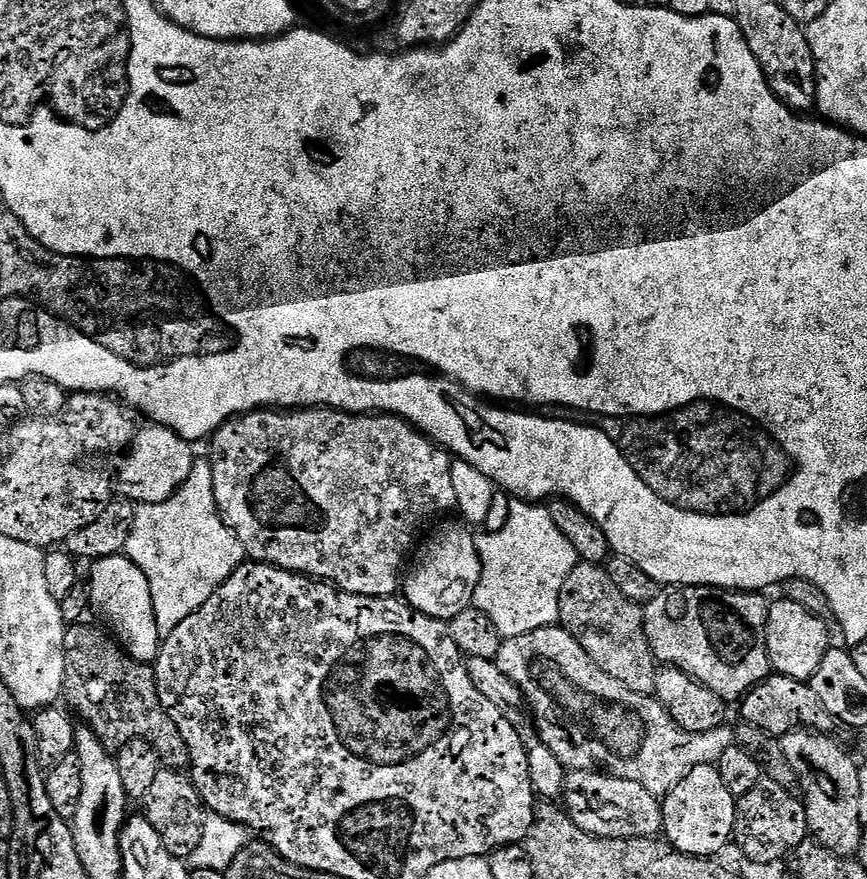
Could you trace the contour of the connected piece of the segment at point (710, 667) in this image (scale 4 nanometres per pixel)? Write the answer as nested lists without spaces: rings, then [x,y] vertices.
[[[672,586],[661,590],[654,602],[643,605],[644,629],[652,655],[661,665],[672,664],[685,677],[708,688],[725,702],[739,702],[751,688],[767,680],[770,657],[766,636],[766,620],[753,597],[747,592],[699,586]]]

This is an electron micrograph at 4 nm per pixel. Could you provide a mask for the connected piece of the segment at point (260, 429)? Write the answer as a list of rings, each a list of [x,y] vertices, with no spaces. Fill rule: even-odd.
[[[327,406],[299,410],[257,410],[226,421],[217,432],[212,433],[211,444],[210,463],[214,474],[216,510],[220,513],[226,527],[236,535],[238,542],[242,542],[245,553],[253,561],[272,564],[276,568],[285,568],[287,572],[298,572],[301,576],[327,582],[341,592],[359,596],[395,597],[402,584],[402,573],[405,571],[404,559],[407,558],[408,551],[410,551],[409,556],[413,551],[417,543],[416,535],[431,520],[436,520],[443,512],[453,511],[456,508],[454,482],[450,478],[453,457],[439,444],[432,443],[424,433],[412,427],[401,416],[353,414]]]

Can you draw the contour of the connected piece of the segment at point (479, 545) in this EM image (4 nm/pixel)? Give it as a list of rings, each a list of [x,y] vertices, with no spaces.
[[[513,499],[506,526],[491,534],[477,535],[476,549],[480,555],[480,581],[476,587],[474,607],[492,619],[501,637],[507,638],[539,628],[550,628],[559,621],[562,582],[566,582],[570,570],[576,568],[578,557],[574,546],[554,524],[551,511],[547,507],[536,502]]]

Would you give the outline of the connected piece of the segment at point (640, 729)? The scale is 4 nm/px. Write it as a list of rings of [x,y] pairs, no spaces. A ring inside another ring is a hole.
[[[616,680],[612,684],[612,696],[616,696],[614,707],[616,715],[619,716],[617,723],[624,727],[624,731],[610,732],[608,744],[604,744],[608,752],[600,752],[600,756],[604,756],[600,764],[608,764],[607,775],[638,782],[646,786],[646,790],[650,790],[650,794],[657,798],[663,798],[670,790],[674,790],[674,786],[678,786],[678,782],[682,782],[682,778],[686,778],[686,774],[690,774],[694,766],[716,764],[722,758],[722,754],[726,754],[726,750],[730,750],[737,743],[735,734],[728,726],[713,726],[709,732],[689,732],[688,729],[681,728],[659,699],[634,694]]]

